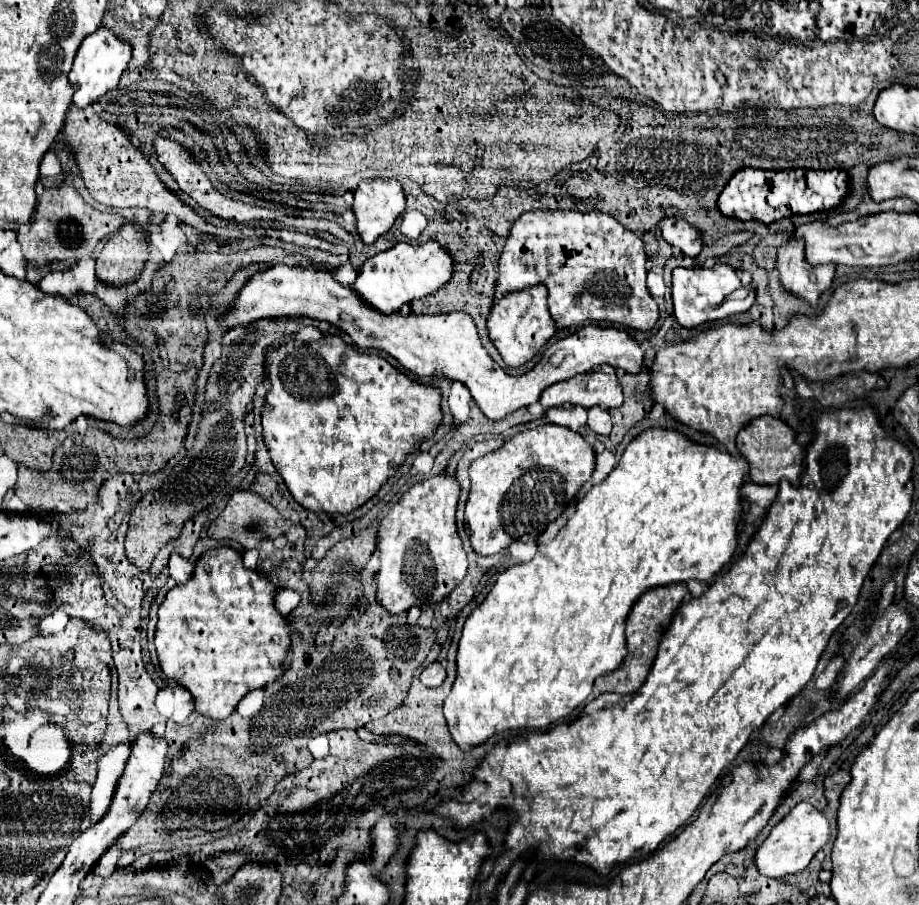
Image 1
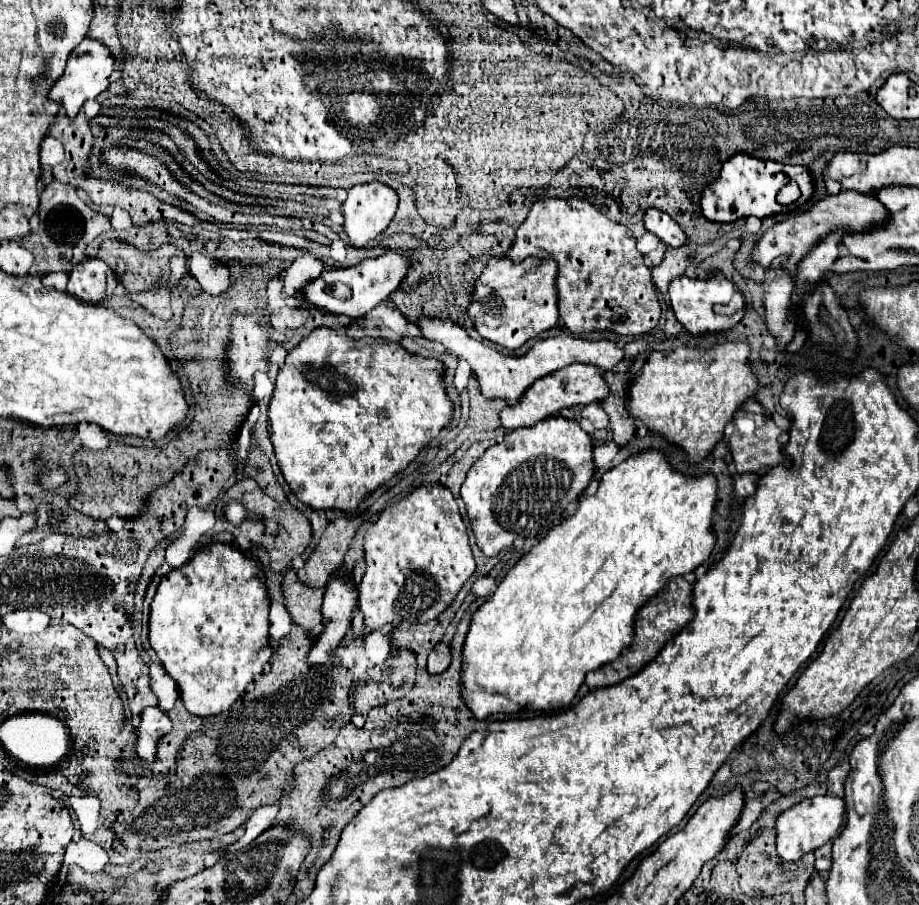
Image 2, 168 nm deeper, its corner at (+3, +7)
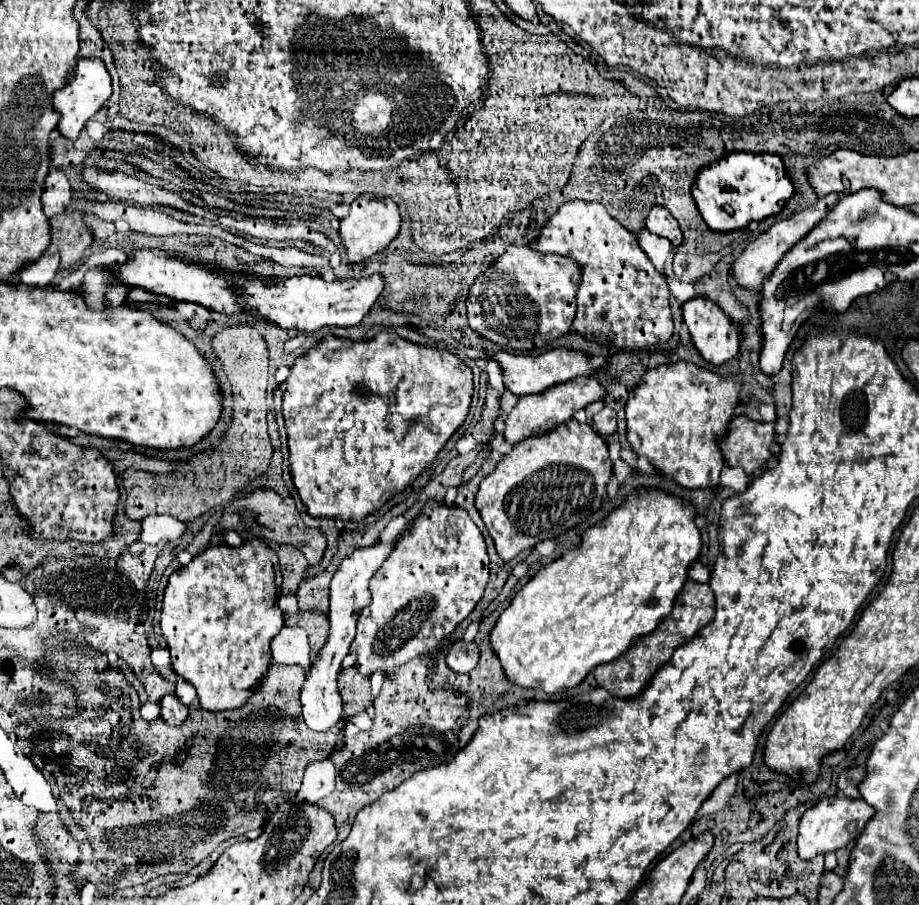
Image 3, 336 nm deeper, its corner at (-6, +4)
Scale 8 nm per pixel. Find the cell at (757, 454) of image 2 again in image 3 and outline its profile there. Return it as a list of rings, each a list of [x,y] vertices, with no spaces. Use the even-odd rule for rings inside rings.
[[[735,416],[729,422],[727,434],[719,440],[719,448],[721,448],[725,464],[727,466],[741,466],[749,476],[753,472],[761,470],[771,458],[771,444],[775,442],[773,426],[775,426],[775,422],[757,422],[757,420],[745,418],[745,416]]]

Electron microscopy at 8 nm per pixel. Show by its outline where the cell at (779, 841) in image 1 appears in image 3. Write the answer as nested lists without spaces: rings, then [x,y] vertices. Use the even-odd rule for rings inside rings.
[[[845,796],[823,798],[819,804],[809,808],[799,822],[799,836],[797,836],[799,856],[803,860],[809,860],[815,854],[829,854],[839,848],[845,848],[851,840],[857,840],[857,836],[865,830],[867,822],[873,816],[875,816],[873,806],[869,806],[863,798],[857,798],[857,800],[845,798]]]

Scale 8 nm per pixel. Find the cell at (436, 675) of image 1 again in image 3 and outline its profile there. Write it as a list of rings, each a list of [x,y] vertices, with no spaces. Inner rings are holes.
[[[459,640],[449,648],[447,666],[455,672],[471,672],[479,662],[479,646],[477,642]]]

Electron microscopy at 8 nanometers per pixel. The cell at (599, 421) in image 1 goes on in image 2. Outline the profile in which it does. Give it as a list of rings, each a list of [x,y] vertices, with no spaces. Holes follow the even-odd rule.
[[[590,403],[590,405],[586,405],[586,407],[582,409],[582,417],[588,419],[594,429],[604,429],[604,427],[608,425],[608,417],[606,417],[606,413],[604,413],[604,409],[602,409],[600,403]]]

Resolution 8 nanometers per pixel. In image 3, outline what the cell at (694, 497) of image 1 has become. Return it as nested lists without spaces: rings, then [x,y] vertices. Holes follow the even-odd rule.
[[[651,490],[651,492],[639,492],[639,494],[631,494],[627,498],[625,504],[621,504],[619,508],[615,508],[605,520],[603,524],[599,526],[593,526],[589,528],[585,534],[583,534],[583,542],[581,546],[577,548],[571,548],[567,550],[559,560],[555,560],[553,564],[541,568],[513,598],[511,606],[499,616],[493,632],[491,632],[491,646],[495,650],[495,654],[499,656],[501,664],[503,664],[503,670],[507,672],[507,678],[513,682],[513,684],[519,684],[523,688],[539,688],[547,694],[557,694],[557,692],[563,692],[567,688],[573,688],[577,686],[597,664],[603,664],[603,662],[611,662],[615,658],[619,658],[619,654],[623,654],[637,638],[645,636],[645,634],[651,634],[657,624],[671,612],[673,608],[673,600],[675,596],[679,594],[679,590],[683,588],[683,584],[687,582],[687,570],[691,568],[691,564],[695,562],[695,558],[699,556],[699,550],[701,550],[701,534],[699,534],[699,528],[695,526],[693,522],[695,518],[695,508],[691,502],[687,500],[681,500],[681,498],[675,498],[675,496],[669,496],[665,492],[657,492],[657,490]]]

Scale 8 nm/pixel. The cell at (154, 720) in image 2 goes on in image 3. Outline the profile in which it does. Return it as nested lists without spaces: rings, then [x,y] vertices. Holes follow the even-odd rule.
[[[167,694],[161,700],[161,716],[167,724],[179,726],[187,718],[187,706],[175,694]]]

